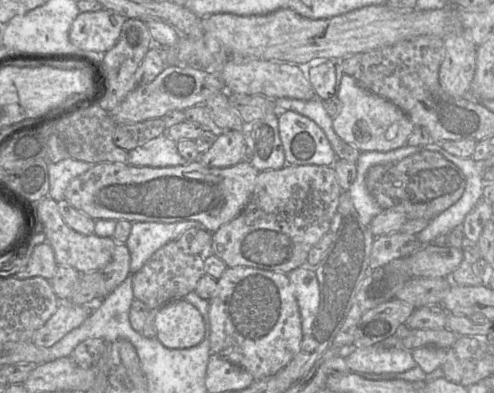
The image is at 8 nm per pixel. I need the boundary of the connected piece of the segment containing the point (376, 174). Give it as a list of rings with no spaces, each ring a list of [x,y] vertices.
[[[424,150],[397,162],[372,166],[365,176],[367,191],[383,209],[394,209],[406,215],[408,220],[431,220],[455,204],[463,195],[466,179],[459,167],[435,151]]]

